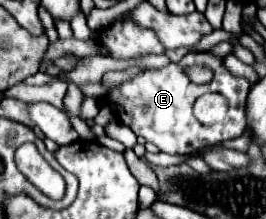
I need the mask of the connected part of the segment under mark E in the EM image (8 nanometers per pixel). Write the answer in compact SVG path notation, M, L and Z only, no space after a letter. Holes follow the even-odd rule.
M188 53L180 63L170 63L168 67L156 69L156 71L144 71L132 81L124 83L122 87L114 91L106 91L102 83L98 85L86 85L82 87L84 95L94 95L102 97L108 101L116 103L116 119L128 125L138 137L144 137L146 141L154 143L160 151L170 153L170 155L184 155L184 153L196 153L200 147L206 147L208 143L220 145L222 141L236 139L244 133L244 99L248 97L250 91L250 81L242 77L234 77L226 67L224 61L210 55L210 53ZM186 67L208 67L214 77L210 83L196 85L188 79ZM208 91L220 91L228 99L228 113L226 119L218 125L202 125L194 115L192 115L192 105L194 101L208 93Z

